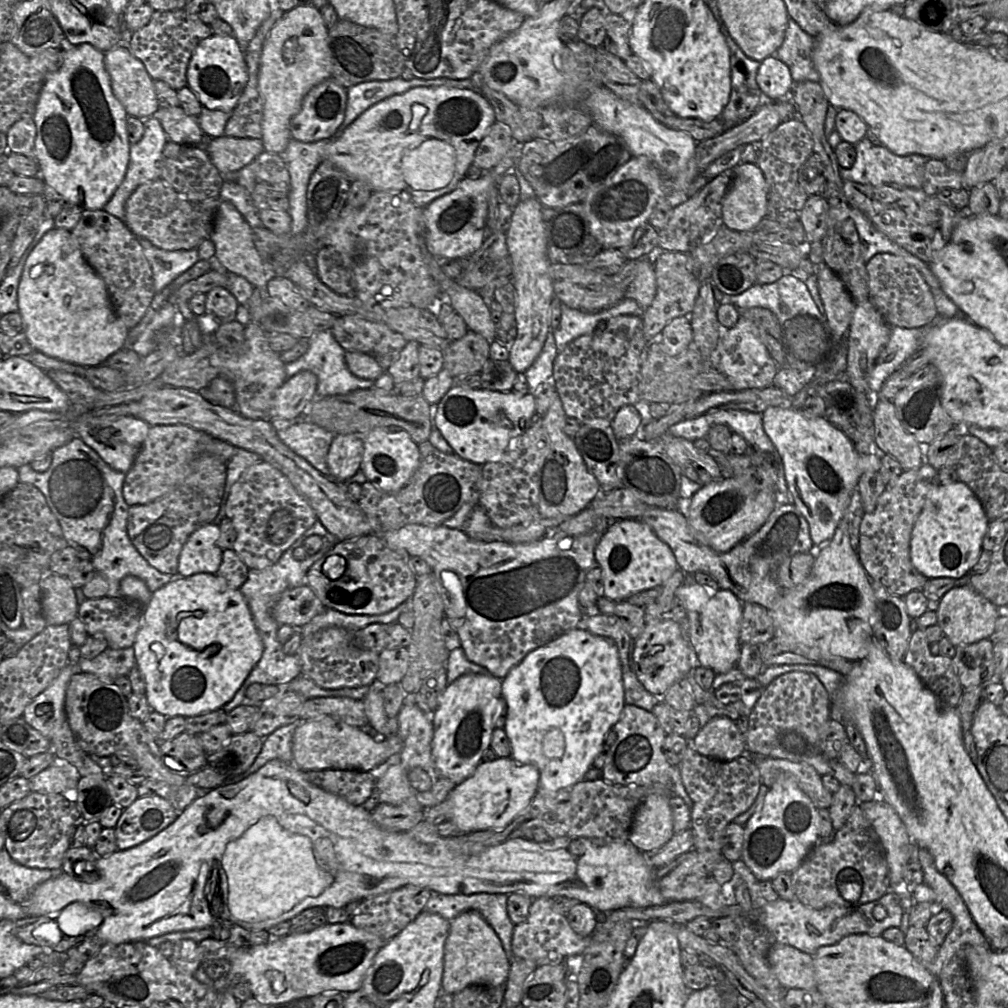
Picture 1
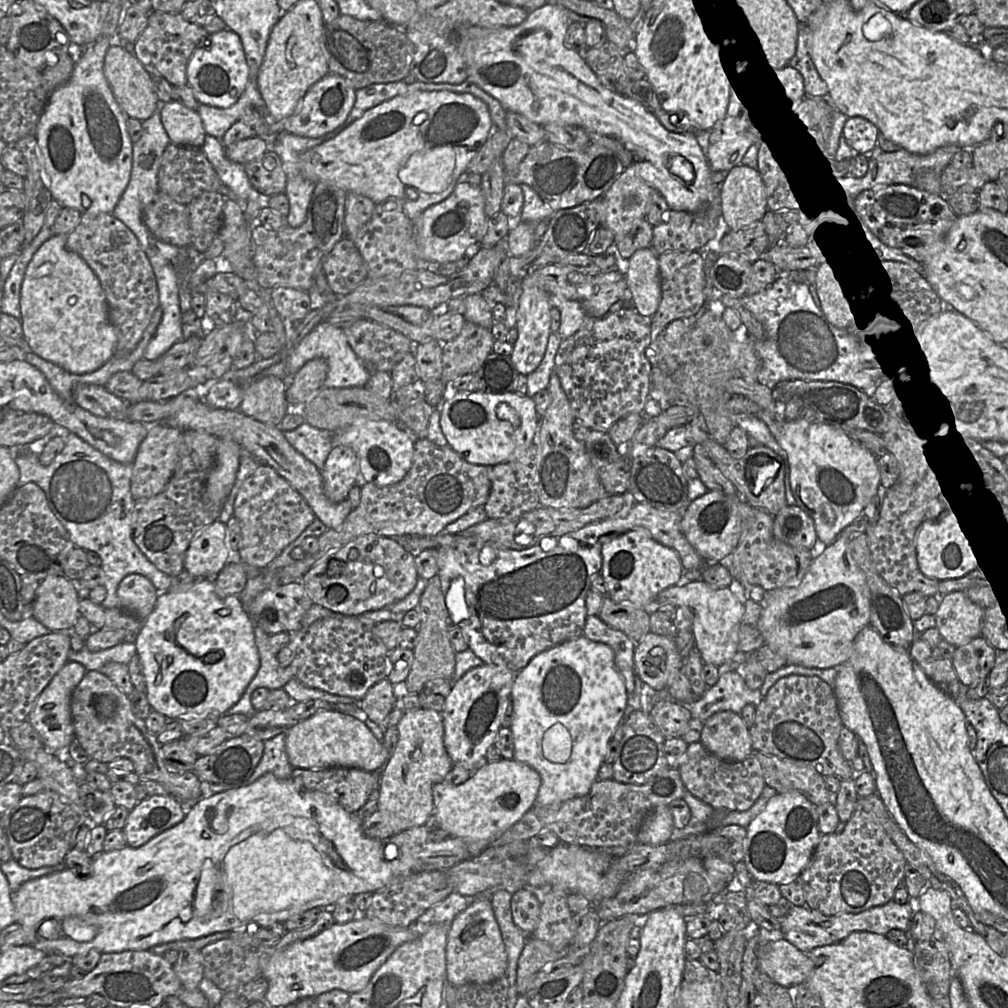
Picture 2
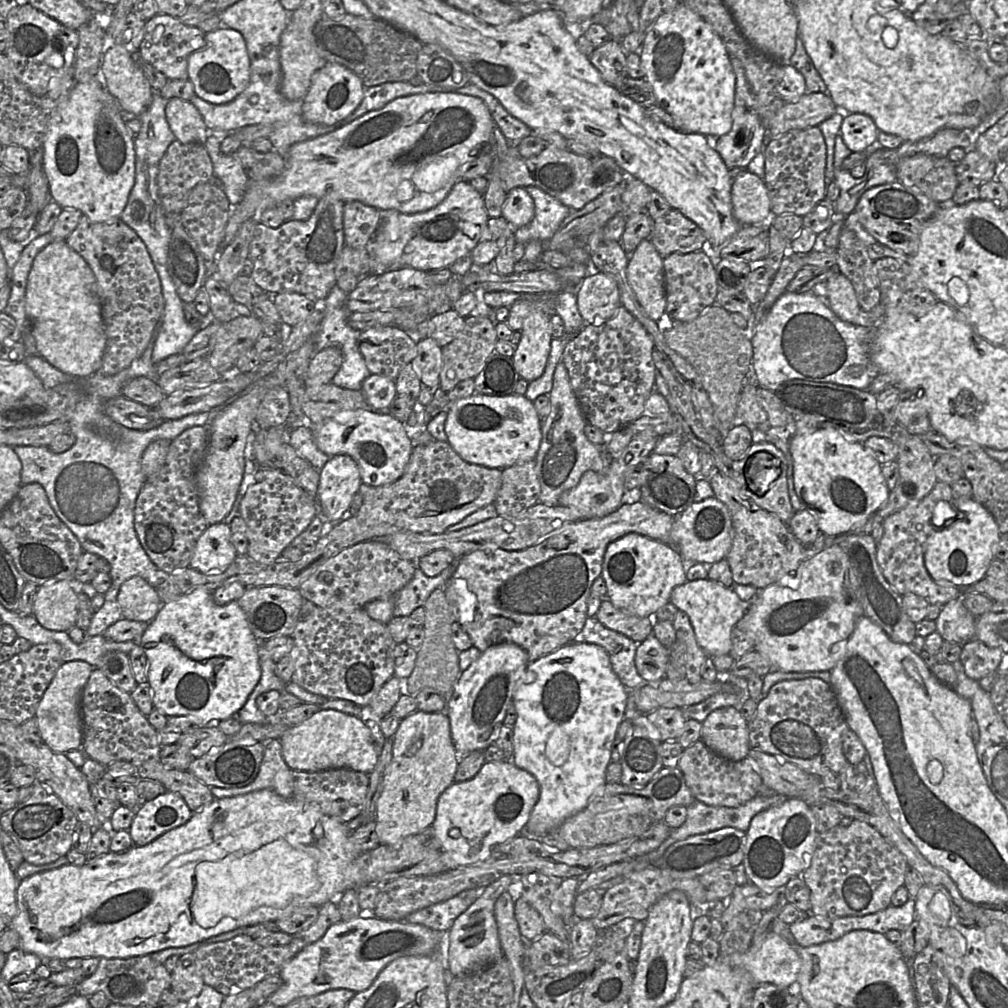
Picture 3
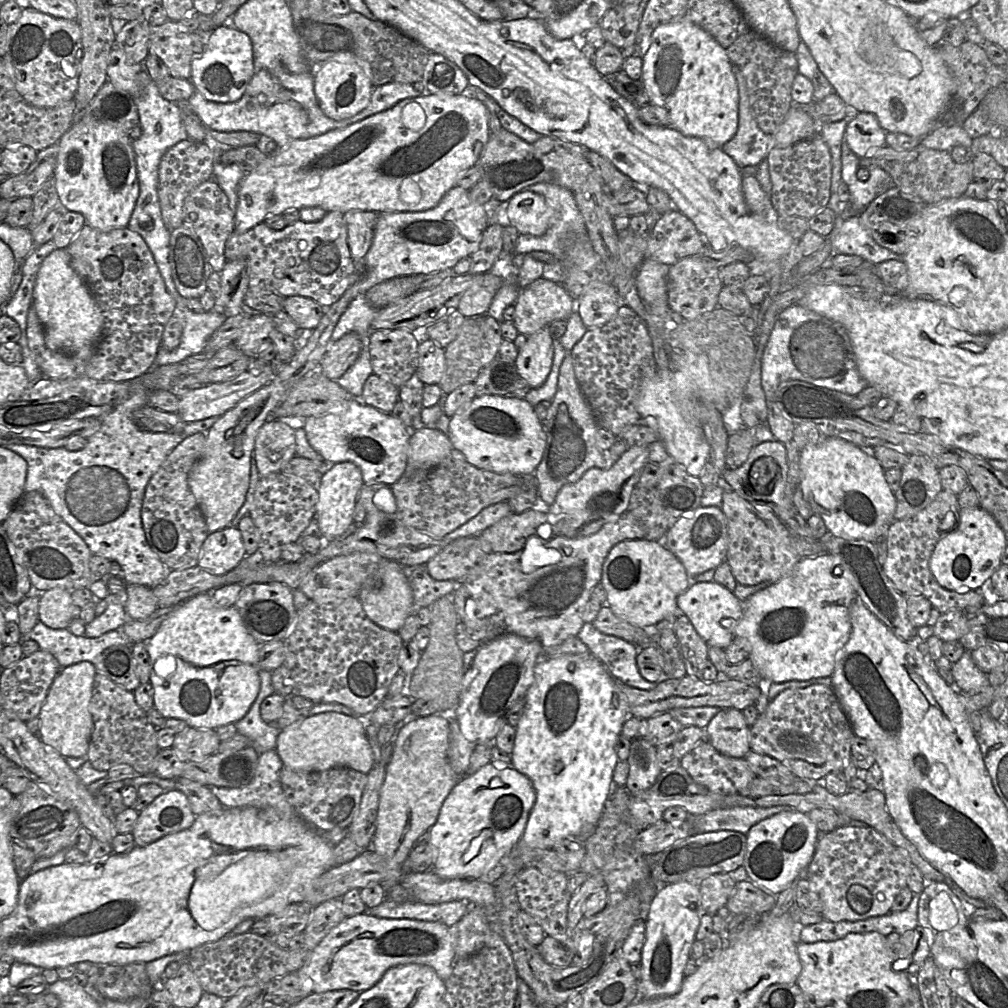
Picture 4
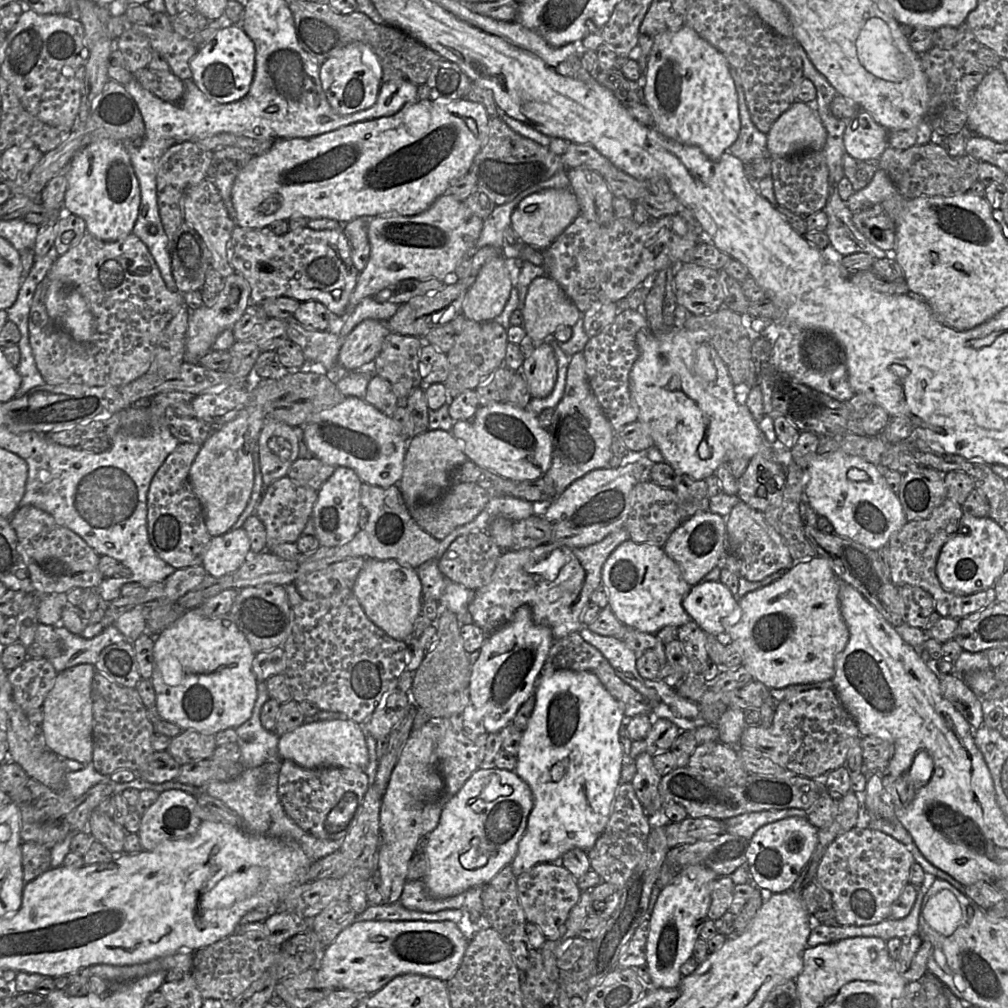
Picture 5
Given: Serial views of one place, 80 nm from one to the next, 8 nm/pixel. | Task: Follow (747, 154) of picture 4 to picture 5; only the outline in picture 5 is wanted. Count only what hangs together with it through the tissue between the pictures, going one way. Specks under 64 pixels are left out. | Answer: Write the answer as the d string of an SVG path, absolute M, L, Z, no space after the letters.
M730 67L730 74L738 95L741 128L737 140L726 152L740 159L744 165L753 164L753 162L768 156L767 135L759 131L751 120L741 78L736 69Z

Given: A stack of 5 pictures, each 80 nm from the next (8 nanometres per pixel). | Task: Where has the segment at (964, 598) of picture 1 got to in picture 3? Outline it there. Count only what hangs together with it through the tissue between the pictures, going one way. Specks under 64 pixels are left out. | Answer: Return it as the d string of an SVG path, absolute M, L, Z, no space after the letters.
M953 599L941 607L936 631L949 642L964 645L975 638L976 619L964 606L962 599Z

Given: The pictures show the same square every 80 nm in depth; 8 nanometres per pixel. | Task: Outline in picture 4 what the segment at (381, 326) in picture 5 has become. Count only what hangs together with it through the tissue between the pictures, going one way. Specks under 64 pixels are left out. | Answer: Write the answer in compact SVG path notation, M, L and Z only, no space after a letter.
M355 332L344 335L337 342L331 343L320 362L323 375L331 380L340 378L358 359L362 342Z

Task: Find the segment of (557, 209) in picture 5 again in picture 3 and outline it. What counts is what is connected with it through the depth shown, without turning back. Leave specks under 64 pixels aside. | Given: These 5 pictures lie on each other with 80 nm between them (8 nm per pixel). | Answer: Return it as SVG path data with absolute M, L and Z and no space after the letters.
M515 187L507 192L502 215L507 222L516 228L529 224L535 215L533 198L523 187Z

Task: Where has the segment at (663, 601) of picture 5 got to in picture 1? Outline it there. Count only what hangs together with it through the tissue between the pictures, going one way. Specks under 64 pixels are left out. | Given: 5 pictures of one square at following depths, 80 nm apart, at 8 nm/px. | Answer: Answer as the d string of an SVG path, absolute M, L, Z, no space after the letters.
M639 519L611 521L595 547L595 559L602 570L602 595L614 601L661 587L679 568L671 548Z

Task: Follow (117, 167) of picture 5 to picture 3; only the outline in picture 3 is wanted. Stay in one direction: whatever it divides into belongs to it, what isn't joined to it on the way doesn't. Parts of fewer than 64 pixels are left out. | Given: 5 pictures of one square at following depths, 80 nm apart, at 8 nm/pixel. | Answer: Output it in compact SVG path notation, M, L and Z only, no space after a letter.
M101 74L87 82L76 83L69 98L51 118L42 150L43 170L52 198L63 209L78 209L92 222L120 219L135 183L134 140L126 127L126 117L118 100L104 87Z

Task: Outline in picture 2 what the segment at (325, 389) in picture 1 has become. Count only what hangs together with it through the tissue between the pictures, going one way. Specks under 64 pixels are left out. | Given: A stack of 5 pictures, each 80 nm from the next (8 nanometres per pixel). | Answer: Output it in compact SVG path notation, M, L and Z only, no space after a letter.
M327 321L318 324L290 352L284 364L284 378L293 376L305 363L314 358L323 358L328 364L328 372L323 384L325 388L364 387L371 377L371 373L351 348L344 330Z

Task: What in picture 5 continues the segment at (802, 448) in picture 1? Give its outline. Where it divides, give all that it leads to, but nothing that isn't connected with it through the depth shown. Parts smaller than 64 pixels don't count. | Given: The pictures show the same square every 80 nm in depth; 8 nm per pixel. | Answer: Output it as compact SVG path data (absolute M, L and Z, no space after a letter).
M840 451L816 454L804 471L808 473L804 488L807 502L817 515L830 521L839 537L876 551L907 522L899 498L889 488L883 474L859 456Z

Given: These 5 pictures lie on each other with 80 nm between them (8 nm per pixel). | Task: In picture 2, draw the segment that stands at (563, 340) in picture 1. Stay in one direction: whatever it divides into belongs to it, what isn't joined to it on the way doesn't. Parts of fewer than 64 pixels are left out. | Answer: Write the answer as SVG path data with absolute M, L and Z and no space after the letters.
M550 294L550 303L556 307L561 314L561 325L557 332L562 340L569 339L575 335L588 318L581 301L566 299L561 295Z

